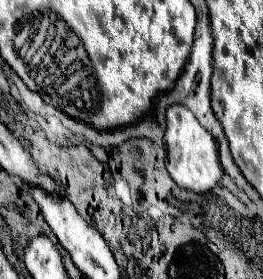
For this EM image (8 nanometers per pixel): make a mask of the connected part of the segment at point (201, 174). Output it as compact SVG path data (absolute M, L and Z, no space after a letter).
M173 104L167 108L167 128L165 128L165 148L167 148L167 172L175 180L177 186L191 192L209 192L217 186L223 176L223 168L219 164L219 154L215 146L215 138L197 122L183 124L181 120L197 120L193 112L181 104Z

